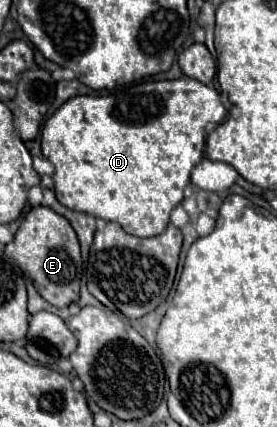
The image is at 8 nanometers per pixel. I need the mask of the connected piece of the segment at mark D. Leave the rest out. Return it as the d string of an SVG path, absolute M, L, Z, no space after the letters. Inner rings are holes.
M193 78L141 82L109 96L75 96L67 100L43 126L43 156L55 164L53 182L57 200L77 212L117 222L125 232L139 238L161 234L169 224L171 210L181 204L191 180L191 168L203 158L209 124L227 116L219 92Z

